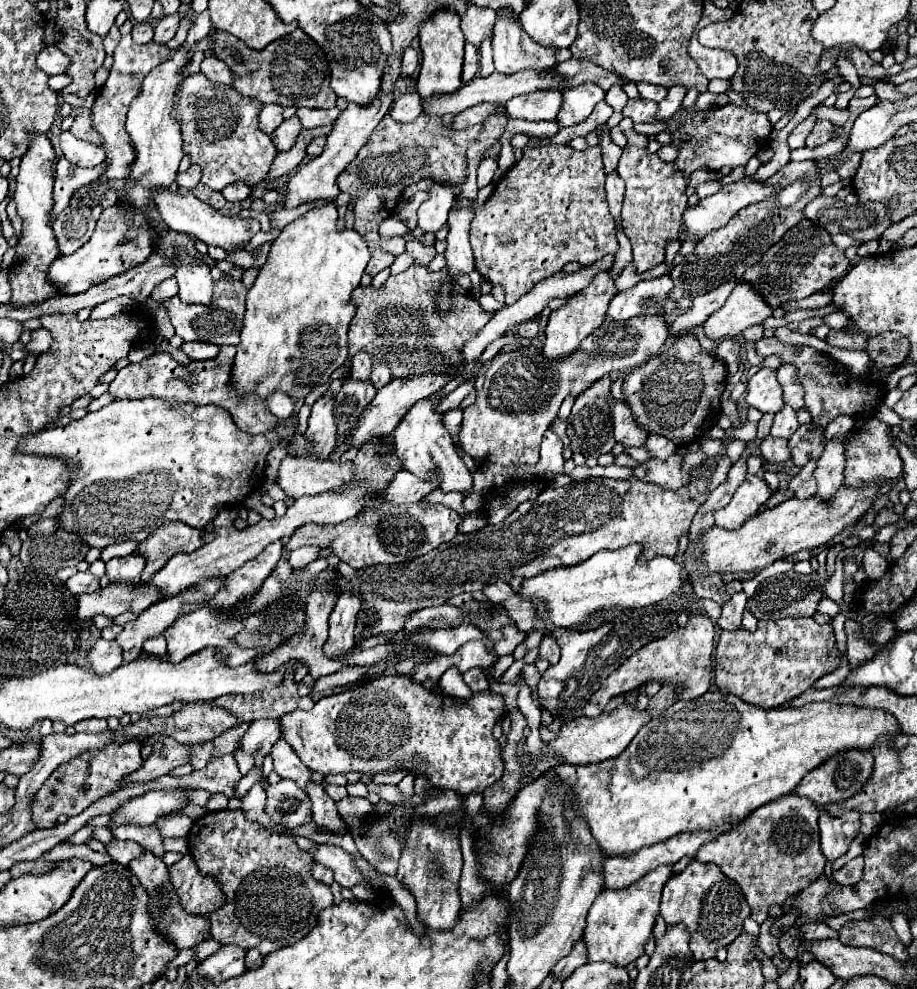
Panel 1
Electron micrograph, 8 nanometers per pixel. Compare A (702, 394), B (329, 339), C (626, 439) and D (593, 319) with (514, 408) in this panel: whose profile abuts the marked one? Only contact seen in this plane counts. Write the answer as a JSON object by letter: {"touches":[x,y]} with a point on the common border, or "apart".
{"A":{"touches":[651,356]},"B":"apart","C":"apart","D":{"touches":[576,348]}}

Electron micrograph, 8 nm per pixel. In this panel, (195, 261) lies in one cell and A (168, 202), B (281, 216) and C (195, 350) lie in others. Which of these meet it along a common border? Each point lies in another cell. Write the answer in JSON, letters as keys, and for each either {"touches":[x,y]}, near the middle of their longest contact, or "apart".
{"A":{"touches":[181,232]},"B":"apart","C":"apart"}

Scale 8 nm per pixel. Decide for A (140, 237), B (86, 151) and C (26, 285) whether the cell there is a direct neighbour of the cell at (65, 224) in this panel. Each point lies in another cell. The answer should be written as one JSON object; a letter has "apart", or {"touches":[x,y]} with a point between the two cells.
{"A":{"touches":[84,244]},"B":"apart","C":{"touches":[55,237]}}

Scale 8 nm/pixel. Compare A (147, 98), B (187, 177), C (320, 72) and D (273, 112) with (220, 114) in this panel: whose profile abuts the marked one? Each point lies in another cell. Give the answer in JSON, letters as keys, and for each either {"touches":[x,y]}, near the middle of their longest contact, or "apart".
{"A":{"touches":[178,119]},"B":{"touches":[200,169]},"C":{"touches":[245,95]},"D":{"touches":[258,123]}}

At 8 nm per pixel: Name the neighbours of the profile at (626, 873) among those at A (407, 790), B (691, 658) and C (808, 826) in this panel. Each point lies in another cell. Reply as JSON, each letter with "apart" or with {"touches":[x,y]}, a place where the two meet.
{"A":"apart","B":"apart","C":{"touches":[707,843]}}

